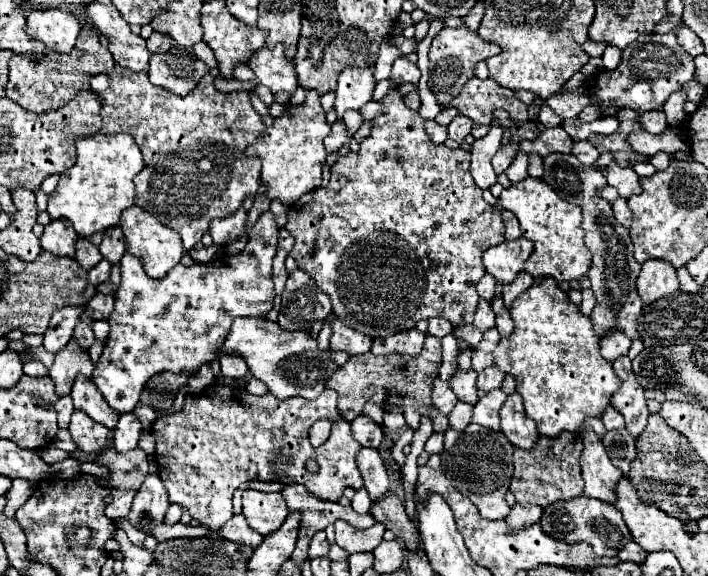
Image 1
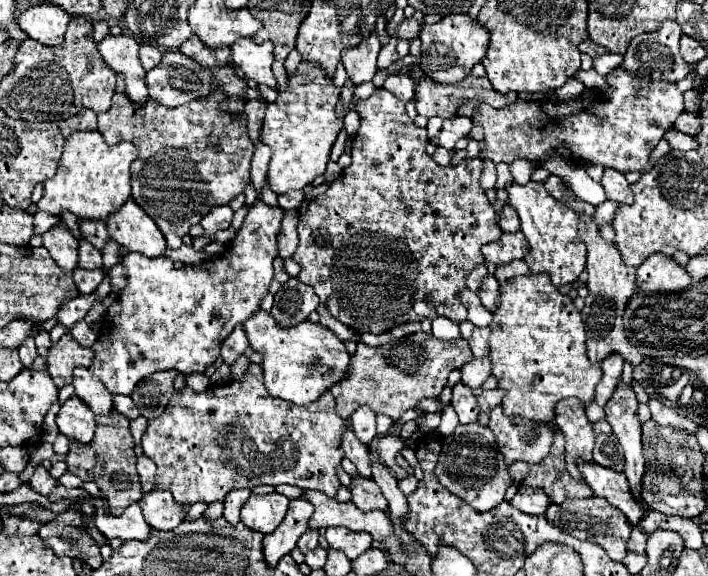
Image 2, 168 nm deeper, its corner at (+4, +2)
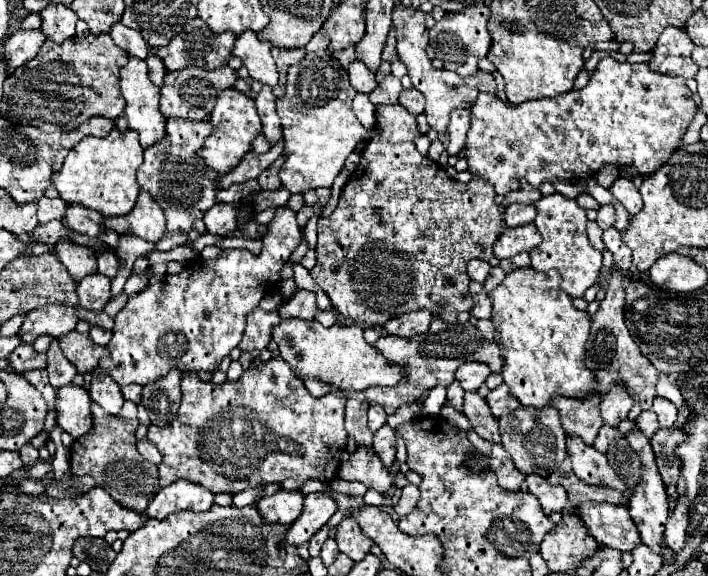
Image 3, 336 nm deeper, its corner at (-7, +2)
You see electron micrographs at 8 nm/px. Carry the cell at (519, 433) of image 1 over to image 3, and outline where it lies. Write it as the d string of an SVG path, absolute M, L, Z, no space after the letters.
M524 407L514 410L512 414L506 414L504 418L498 418L500 422L500 434L502 434L502 446L512 456L514 466L526 474L540 474L548 476L566 456L566 432L560 426L560 414L556 408Z

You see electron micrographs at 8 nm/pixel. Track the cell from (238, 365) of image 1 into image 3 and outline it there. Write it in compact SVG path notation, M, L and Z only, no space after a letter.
M254 308L252 314L248 314L246 330L240 342L242 352L260 352L268 346L272 338L272 328L280 322L278 312L264 312L262 308Z

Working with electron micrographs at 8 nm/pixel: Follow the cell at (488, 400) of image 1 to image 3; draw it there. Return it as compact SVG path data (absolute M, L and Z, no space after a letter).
M504 384L498 386L498 388L494 388L494 390L490 390L490 394L486 396L486 400L488 400L488 406L490 406L490 410L492 410L492 414L496 418L500 418L504 414L512 414L516 408L520 408L518 398L514 398L510 394L508 386L504 386Z

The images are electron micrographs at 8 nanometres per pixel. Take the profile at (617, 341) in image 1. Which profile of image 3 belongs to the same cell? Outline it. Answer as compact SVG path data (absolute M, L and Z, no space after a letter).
M612 386L604 398L600 398L600 412L606 424L618 426L620 420L628 418L628 412L632 408L632 398L628 398L628 390L624 386Z

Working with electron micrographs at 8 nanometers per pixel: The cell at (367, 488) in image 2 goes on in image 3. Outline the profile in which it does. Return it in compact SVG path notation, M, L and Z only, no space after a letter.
M360 446L348 462L342 462L338 468L338 476L348 482L362 482L366 488L372 488L384 496L390 496L394 488L394 480L390 472L382 466L380 458L374 450Z

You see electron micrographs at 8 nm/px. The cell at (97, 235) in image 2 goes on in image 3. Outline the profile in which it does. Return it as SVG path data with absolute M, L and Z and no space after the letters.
M68 204L68 210L66 210L66 216L62 218L64 226L72 228L74 232L80 232L80 234L86 234L90 238L100 238L106 228L104 228L104 216L94 212L94 210L88 210L80 204Z

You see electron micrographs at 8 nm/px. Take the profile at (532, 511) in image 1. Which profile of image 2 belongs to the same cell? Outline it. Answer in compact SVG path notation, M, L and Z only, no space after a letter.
M533 490L533 492L517 492L511 504L525 514L545 514L545 510L551 504L551 498L543 490Z

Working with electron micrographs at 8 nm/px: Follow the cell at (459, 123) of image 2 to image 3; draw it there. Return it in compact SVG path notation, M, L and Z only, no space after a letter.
M452 110L450 124L446 130L446 136L448 136L446 152L448 154L452 154L452 156L460 154L460 150L464 148L468 130L470 130L470 110Z

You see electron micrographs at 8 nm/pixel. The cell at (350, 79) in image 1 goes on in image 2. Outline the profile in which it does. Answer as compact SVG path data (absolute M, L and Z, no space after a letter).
M375 32L369 34L369 38L365 38L359 46L345 50L343 56L343 64L347 68L349 78L353 80L353 84L361 84L361 82L369 82L373 80L375 72L377 72L377 56L381 50L381 42L377 38Z

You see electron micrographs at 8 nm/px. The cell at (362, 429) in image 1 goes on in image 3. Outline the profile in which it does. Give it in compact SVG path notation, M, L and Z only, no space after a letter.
M370 406L370 410L368 410L368 426L370 426L372 432L380 430L386 424L386 418L388 418L388 414L386 414L386 410L382 406Z

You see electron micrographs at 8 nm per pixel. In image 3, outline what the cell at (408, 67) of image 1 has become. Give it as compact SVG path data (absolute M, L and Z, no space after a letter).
M408 88L408 90L402 90L400 94L400 104L414 116L422 114L424 112L424 96L416 90L416 88Z

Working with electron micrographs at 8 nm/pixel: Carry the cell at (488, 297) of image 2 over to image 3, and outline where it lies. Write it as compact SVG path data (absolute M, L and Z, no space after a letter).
M500 266L492 268L492 270L490 270L490 276L488 276L488 278L486 278L486 282L484 282L486 292L492 292L492 290L494 290L502 280L504 280L504 276L506 276L506 274L504 274L504 270L502 270Z

